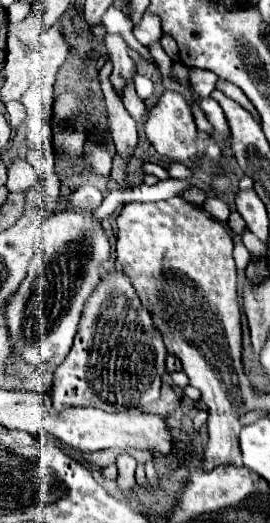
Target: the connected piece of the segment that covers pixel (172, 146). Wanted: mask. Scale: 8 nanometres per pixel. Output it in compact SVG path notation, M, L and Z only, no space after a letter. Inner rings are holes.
M167 90L157 106L149 112L149 120L145 122L145 132L147 132L147 138L149 142L153 144L153 148L169 158L169 160L175 160L175 162L183 162L183 160L195 160L195 154L197 154L197 148L195 148L195 138L197 138L197 128L195 128L195 120L193 120L193 114L191 114L191 108L189 108L189 102L183 94L179 92L171 92Z

